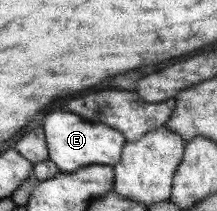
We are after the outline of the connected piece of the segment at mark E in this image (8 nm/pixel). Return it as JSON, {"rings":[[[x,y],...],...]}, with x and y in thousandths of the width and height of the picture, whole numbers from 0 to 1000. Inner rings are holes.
{"rings":[[[244,526],[198,573],[203,654],[221,749],[290,820],[327,820],[419,777],[535,777],[553,758],[558,706],[581,659],[535,611],[465,578],[415,578],[359,540],[313,526]]]}

